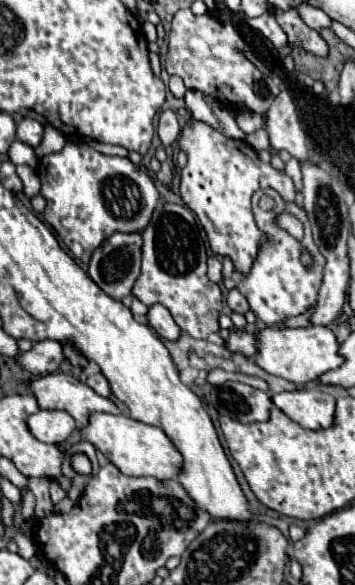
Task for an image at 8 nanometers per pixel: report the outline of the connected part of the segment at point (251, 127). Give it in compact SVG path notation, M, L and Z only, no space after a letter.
M249 111L239 113L235 117L235 121L237 121L237 125L239 125L239 129L243 133L253 133L253 131L257 131L257 129L263 127L263 117L257 115L257 113L249 113Z

